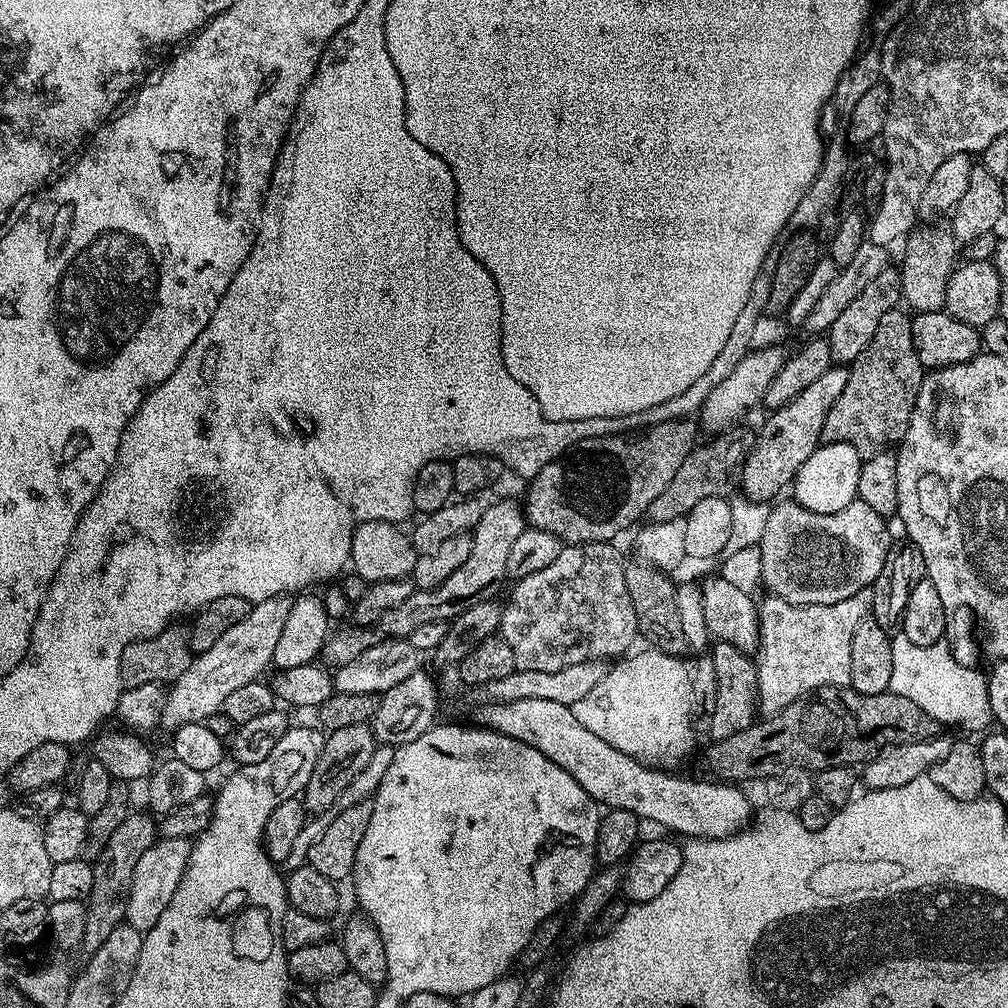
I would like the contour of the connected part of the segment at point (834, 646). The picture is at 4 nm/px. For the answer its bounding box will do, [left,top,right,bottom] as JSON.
[754,591,871,717]

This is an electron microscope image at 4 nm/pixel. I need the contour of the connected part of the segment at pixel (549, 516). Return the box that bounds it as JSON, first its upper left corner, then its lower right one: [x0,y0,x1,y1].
[526,419,698,546]

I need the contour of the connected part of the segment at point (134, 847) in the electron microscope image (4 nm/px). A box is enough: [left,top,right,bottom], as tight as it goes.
[84,811,158,949]

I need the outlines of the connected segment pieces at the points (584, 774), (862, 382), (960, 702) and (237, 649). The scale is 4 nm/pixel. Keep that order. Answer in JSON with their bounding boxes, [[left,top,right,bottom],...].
[[562,730,754,840],[820,307,926,446],[890,634,993,733],[163,594,293,730]]

